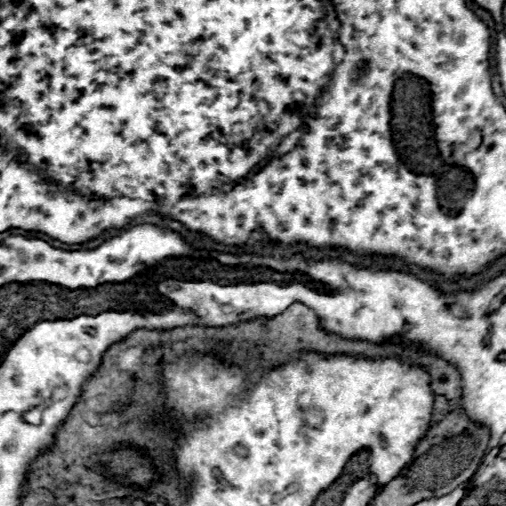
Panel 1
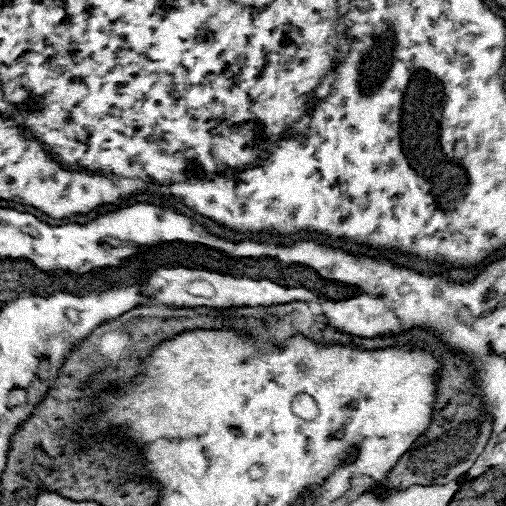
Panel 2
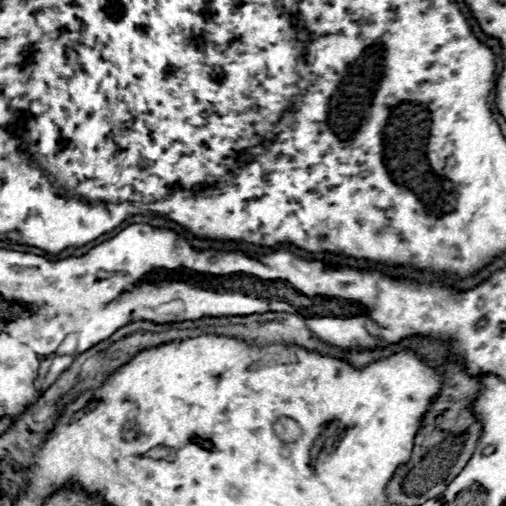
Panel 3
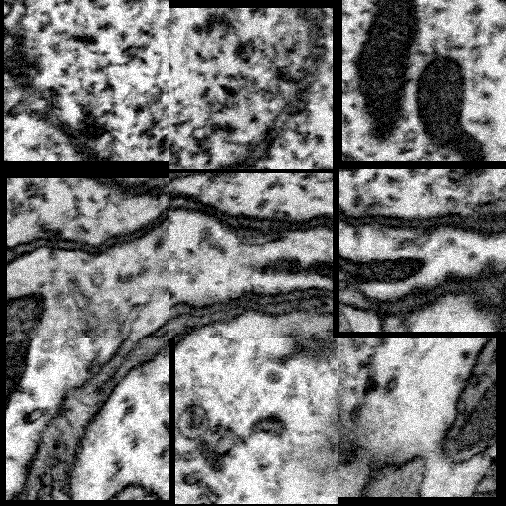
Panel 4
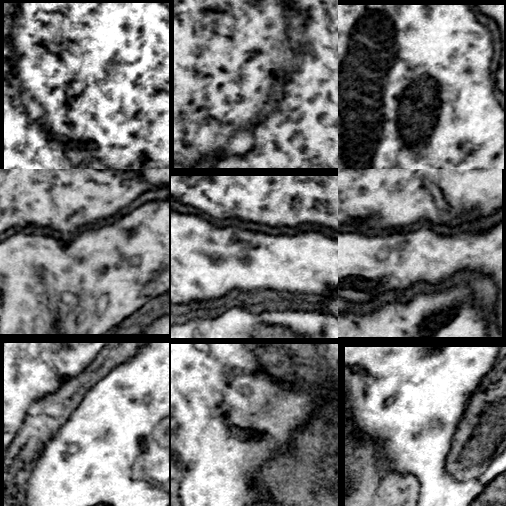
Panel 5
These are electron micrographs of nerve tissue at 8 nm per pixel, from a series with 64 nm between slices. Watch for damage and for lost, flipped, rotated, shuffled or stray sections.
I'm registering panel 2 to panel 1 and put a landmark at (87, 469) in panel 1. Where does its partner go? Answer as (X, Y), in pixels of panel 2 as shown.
(79, 452)

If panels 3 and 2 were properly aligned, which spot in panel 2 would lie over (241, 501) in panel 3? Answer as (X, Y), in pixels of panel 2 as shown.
(265, 478)

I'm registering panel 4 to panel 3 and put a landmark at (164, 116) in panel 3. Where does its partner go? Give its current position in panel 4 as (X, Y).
(189, 103)

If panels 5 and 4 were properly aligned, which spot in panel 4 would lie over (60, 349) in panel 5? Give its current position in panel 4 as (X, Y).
(85, 338)

